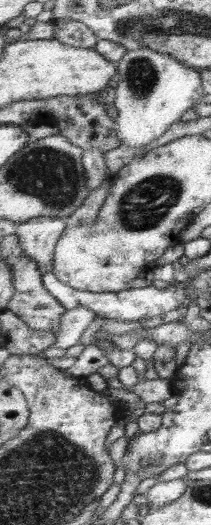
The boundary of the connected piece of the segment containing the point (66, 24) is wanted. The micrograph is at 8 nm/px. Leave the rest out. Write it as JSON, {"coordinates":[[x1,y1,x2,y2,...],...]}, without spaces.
{"coordinates":[[72,18,53,19,55,25,55,39,63,44,77,48,89,48,93,50,100,39,92,28,84,22]]}

